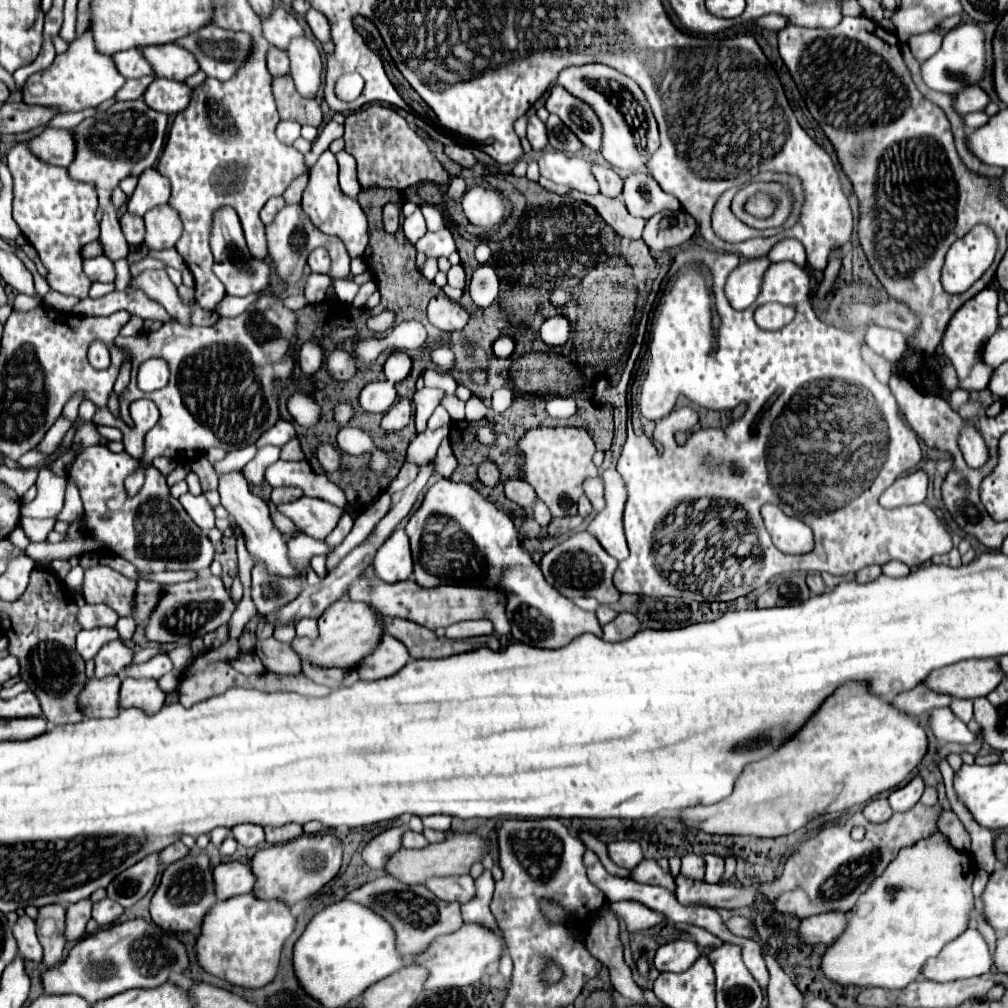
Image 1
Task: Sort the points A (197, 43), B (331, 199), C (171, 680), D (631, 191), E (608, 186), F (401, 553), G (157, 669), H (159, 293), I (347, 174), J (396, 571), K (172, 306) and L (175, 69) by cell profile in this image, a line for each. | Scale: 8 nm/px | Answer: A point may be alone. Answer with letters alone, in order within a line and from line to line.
A
B
C
D
E
F J
G
H K
I
L

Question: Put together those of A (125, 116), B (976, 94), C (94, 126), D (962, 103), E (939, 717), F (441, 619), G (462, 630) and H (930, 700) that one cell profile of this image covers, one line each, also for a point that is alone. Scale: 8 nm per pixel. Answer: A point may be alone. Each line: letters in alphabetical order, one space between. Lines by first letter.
A C
B D
E
F
G
H

